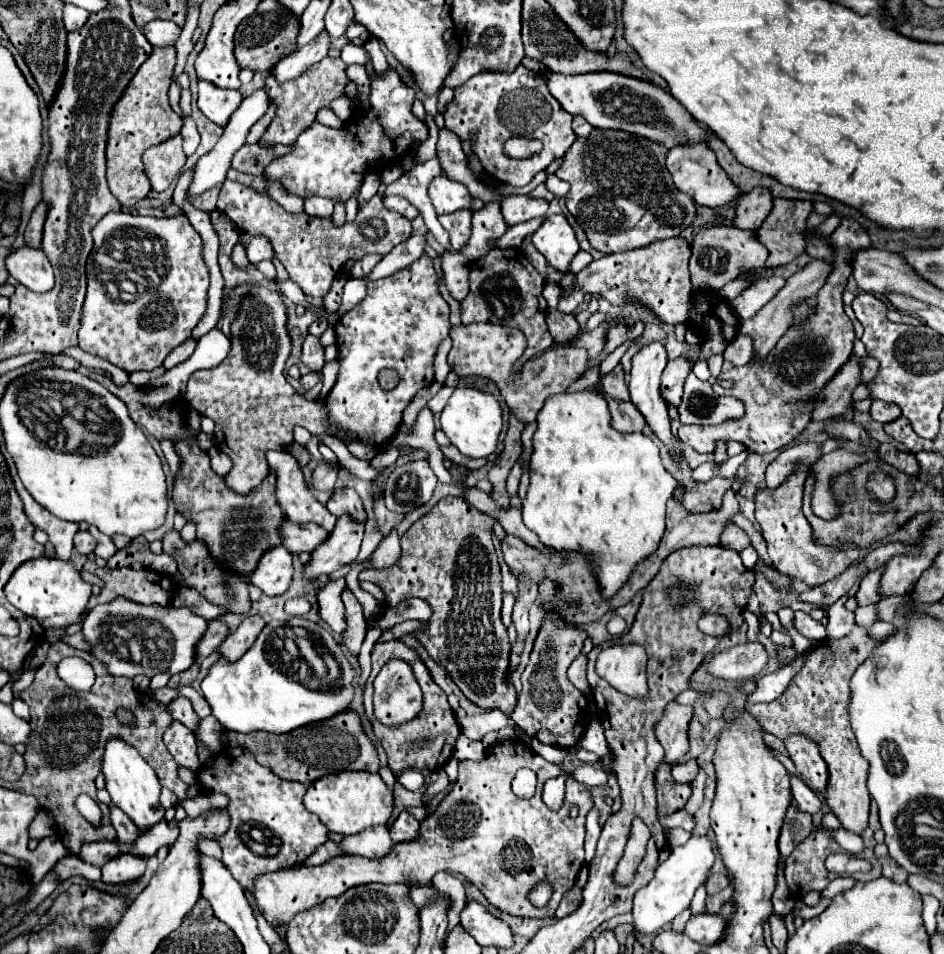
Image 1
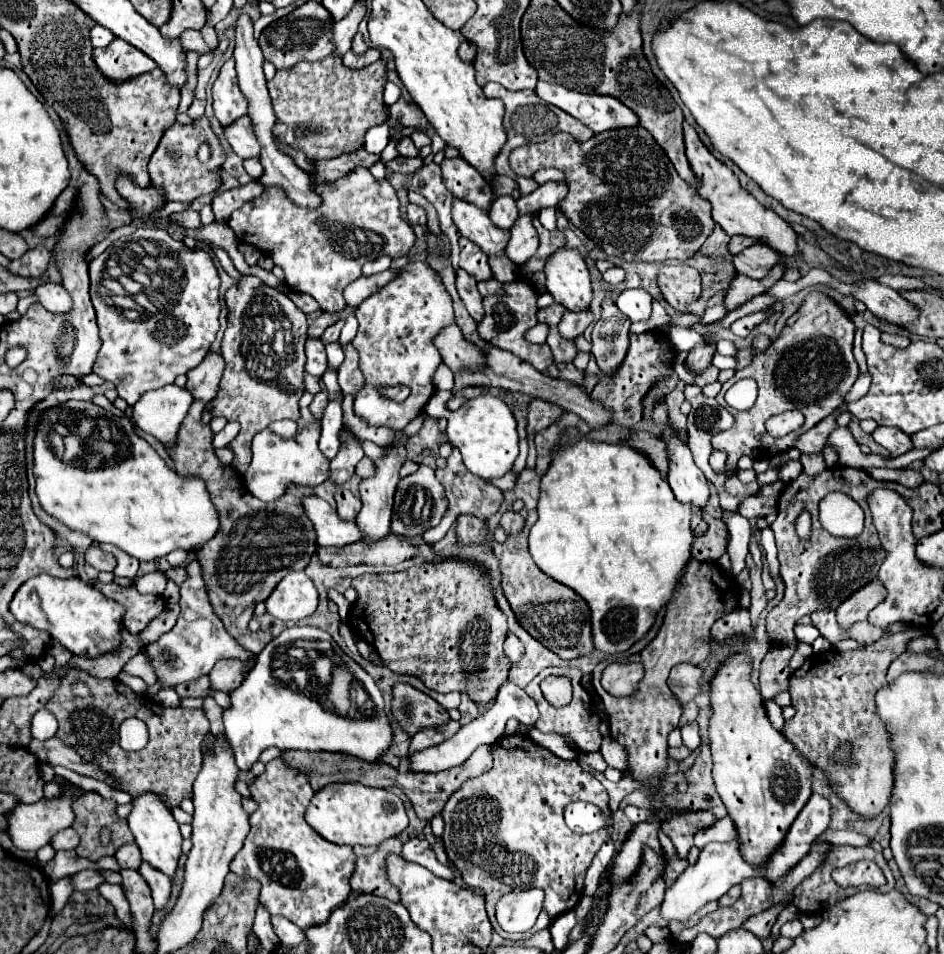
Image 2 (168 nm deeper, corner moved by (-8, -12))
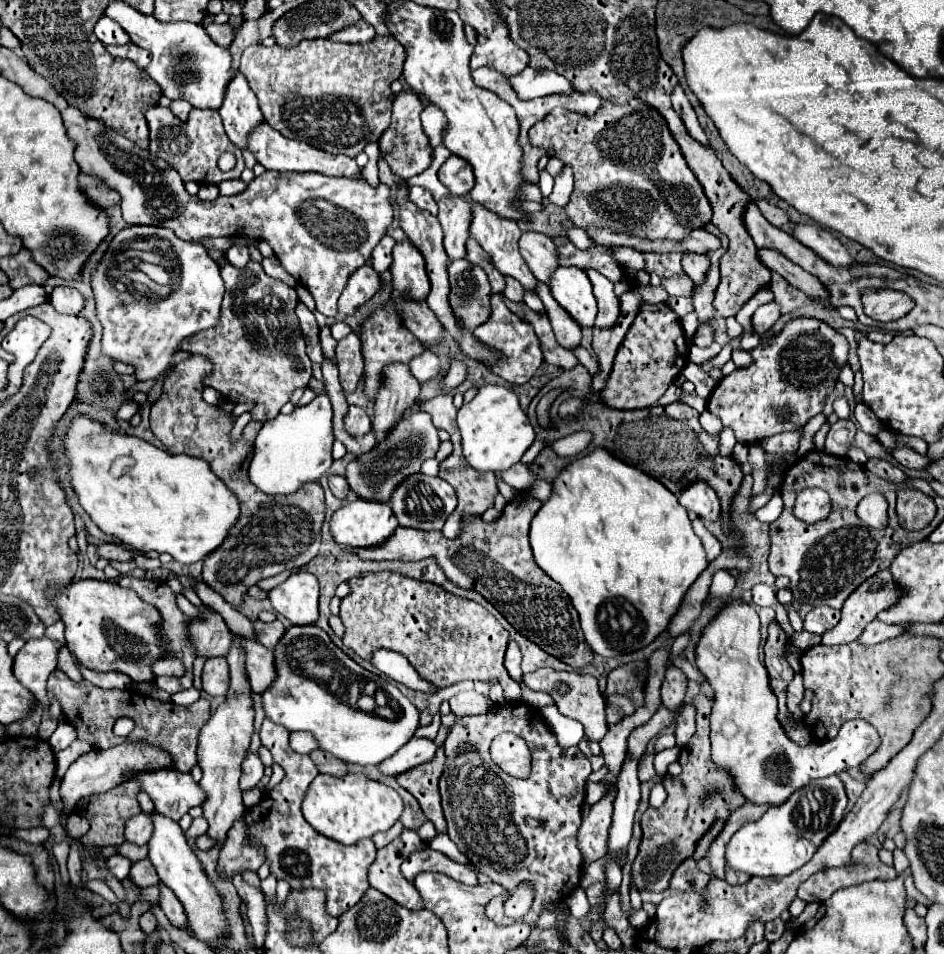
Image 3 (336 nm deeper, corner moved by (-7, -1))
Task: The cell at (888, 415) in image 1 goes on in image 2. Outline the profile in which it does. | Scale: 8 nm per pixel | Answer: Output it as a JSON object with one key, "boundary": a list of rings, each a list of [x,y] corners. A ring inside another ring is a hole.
{"boundary":[[[877,427],[877,429],[873,431],[873,439],[875,439],[881,447],[889,449],[893,457],[897,457],[897,455],[907,453],[909,449],[913,449],[911,439],[909,439],[903,431],[899,431],[897,427],[895,427],[895,429],[893,429],[893,427]]]}

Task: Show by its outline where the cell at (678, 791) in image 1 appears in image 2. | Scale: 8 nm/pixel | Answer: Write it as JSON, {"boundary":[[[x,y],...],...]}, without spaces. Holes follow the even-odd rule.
{"boundary":[[[671,811],[669,817],[661,823],[661,831],[671,837],[679,857],[687,859],[687,853],[693,847],[695,831],[713,823],[715,815],[709,811]]]}

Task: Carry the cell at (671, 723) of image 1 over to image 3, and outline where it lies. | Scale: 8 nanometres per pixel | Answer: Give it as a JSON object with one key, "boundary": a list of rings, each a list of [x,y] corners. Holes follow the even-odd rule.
{"boundary":[[[678,746],[658,752],[658,754],[656,754],[656,758],[654,758],[654,770],[656,770],[656,774],[664,776],[664,774],[666,774],[666,770],[668,770],[668,764],[678,760],[678,754],[680,754],[680,748],[678,748]]]}

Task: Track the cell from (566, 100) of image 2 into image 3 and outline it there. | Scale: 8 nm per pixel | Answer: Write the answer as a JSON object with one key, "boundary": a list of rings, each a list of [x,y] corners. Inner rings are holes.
{"boundary":[[[524,68],[520,74],[510,76],[510,86],[516,90],[518,98],[522,100],[534,100],[540,96],[548,94],[562,94],[562,92],[574,92],[572,84],[556,74],[554,70],[534,70],[534,68]]]}

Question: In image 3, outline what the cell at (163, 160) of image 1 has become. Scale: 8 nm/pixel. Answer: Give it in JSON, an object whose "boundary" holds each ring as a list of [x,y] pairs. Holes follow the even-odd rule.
{"boundary":[[[154,106],[146,112],[146,122],[148,122],[148,128],[150,128],[150,154],[154,154],[154,156],[166,160],[170,166],[174,166],[184,182],[194,180],[198,184],[220,184],[224,180],[240,178],[240,172],[244,170],[242,150],[234,148],[234,144],[230,144],[218,112],[192,108],[190,114],[188,114],[188,120],[182,122],[180,118],[176,118],[170,112],[170,108]],[[224,150],[234,152],[236,158],[238,158],[236,168],[230,170],[230,172],[222,172],[216,164],[220,152],[224,152]]]}

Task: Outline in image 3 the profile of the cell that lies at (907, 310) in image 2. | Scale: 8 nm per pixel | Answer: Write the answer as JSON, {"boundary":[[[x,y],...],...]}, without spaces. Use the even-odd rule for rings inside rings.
{"boundary":[[[796,224],[792,236],[834,266],[844,268],[844,266],[856,264],[854,258],[850,258],[850,254],[846,252],[846,248],[828,230],[822,230],[820,226]]]}

